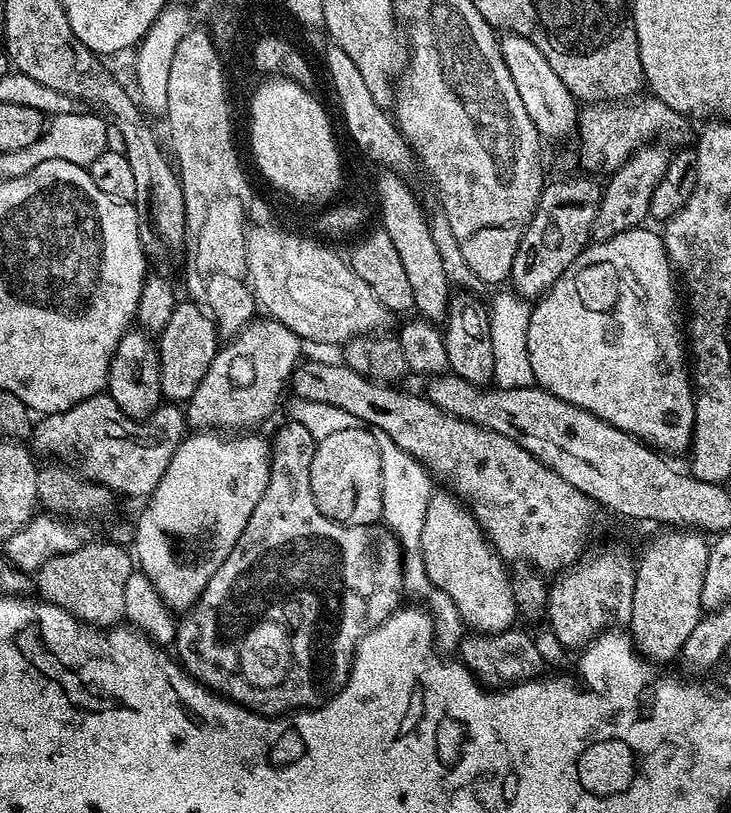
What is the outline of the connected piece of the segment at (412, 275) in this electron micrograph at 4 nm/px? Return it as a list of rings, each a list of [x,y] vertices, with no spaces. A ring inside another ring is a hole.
[[[381,171],[381,176],[374,180],[374,192],[378,197],[378,220],[381,220],[382,231],[390,234],[390,242],[394,242],[394,250],[398,250],[398,258],[402,258],[402,270],[406,270],[406,279],[410,282],[410,290],[414,290],[415,309],[423,319],[440,322],[447,317],[448,302],[454,295],[454,286],[448,281],[446,269],[442,266],[442,254],[438,254],[438,246],[434,243],[434,234],[429,213],[424,213],[418,197],[412,193],[408,180],[393,171]]]

